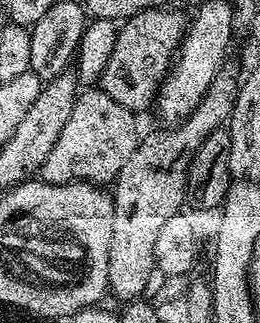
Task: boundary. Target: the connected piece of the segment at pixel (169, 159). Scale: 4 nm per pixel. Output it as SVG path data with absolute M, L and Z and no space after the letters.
M221 71L217 74L216 78L210 87L206 91L206 95L202 99L202 103L198 103L198 107L194 107L194 111L188 116L185 121L173 124L171 127L160 127L157 133L152 133L149 137L141 136L136 142L136 150L134 155L130 155L130 159L126 159L126 167L122 167L122 171L116 176L114 182L114 188L116 188L116 193L111 194L112 206L114 207L114 215L112 216L112 242L110 243L110 263L108 264L108 287L109 290L114 294L117 293L118 296L124 297L123 299L140 299L145 296L144 288L146 283L150 283L150 275L155 271L156 260L154 259L154 242L158 239L158 230L169 221L170 215L181 212L182 206L180 204L185 204L186 201L186 179L188 178L188 168L192 162L192 156L194 151L198 151L198 147L202 145L202 139L206 139L206 135L210 135L215 129L221 128L231 118L232 109L236 106L236 96L240 93L240 81L238 77L235 77L232 73L227 73L227 71Z

